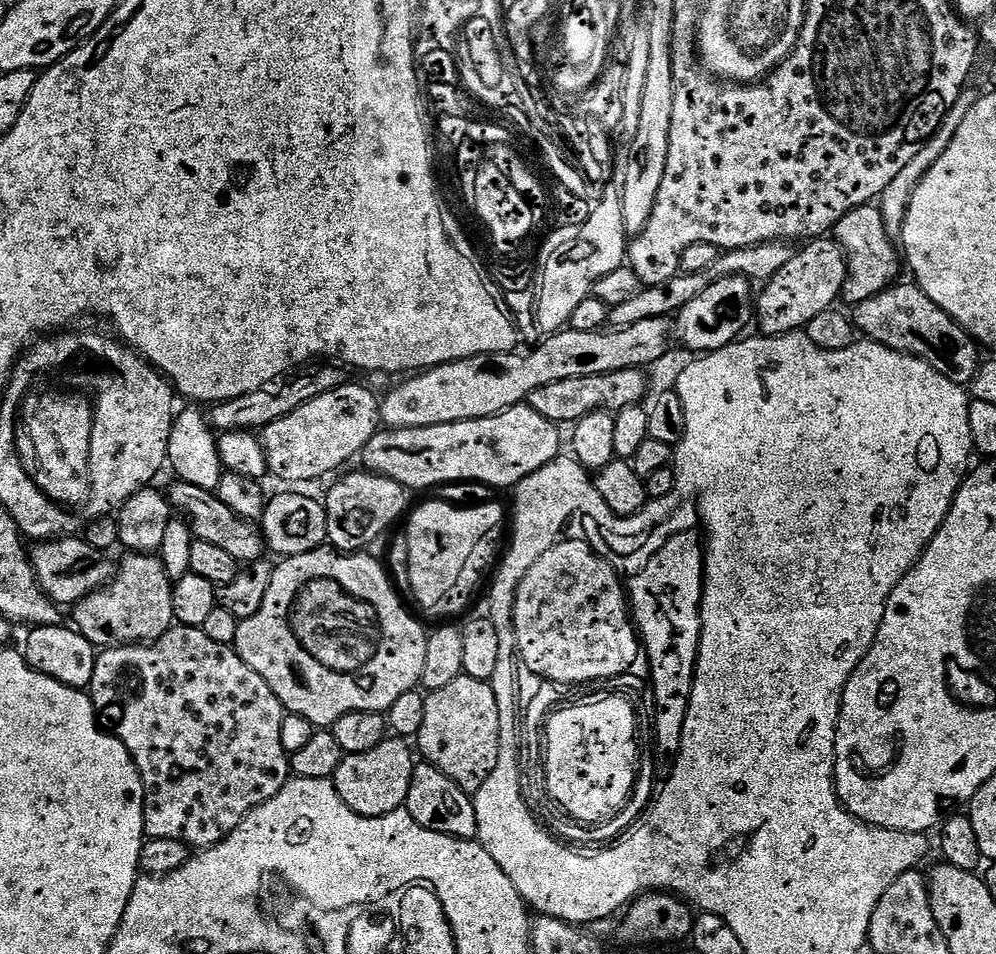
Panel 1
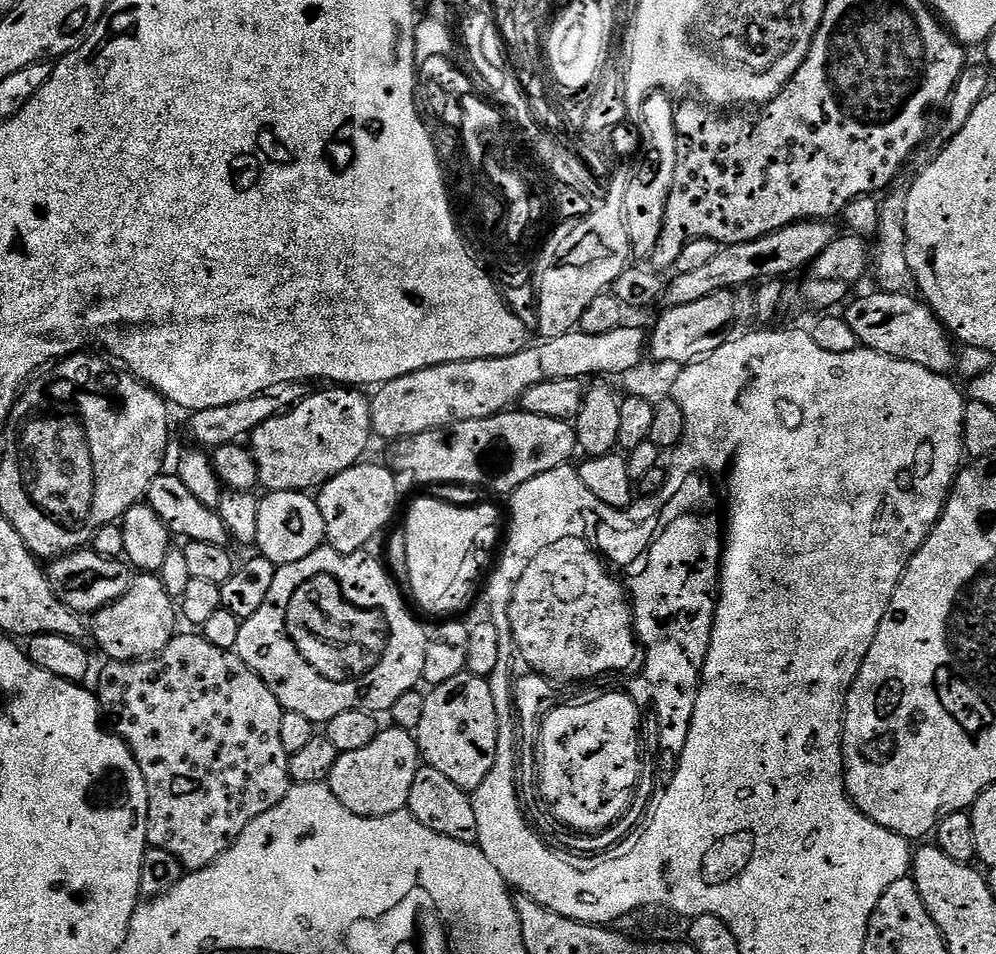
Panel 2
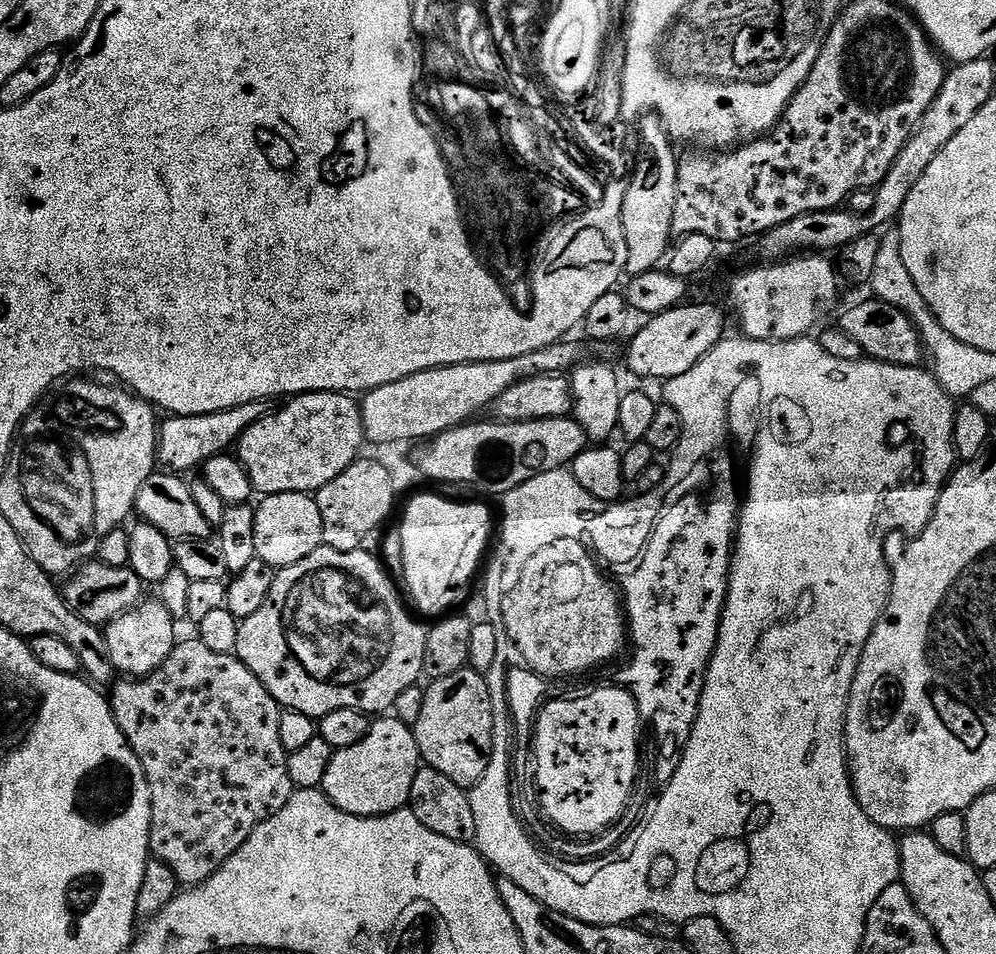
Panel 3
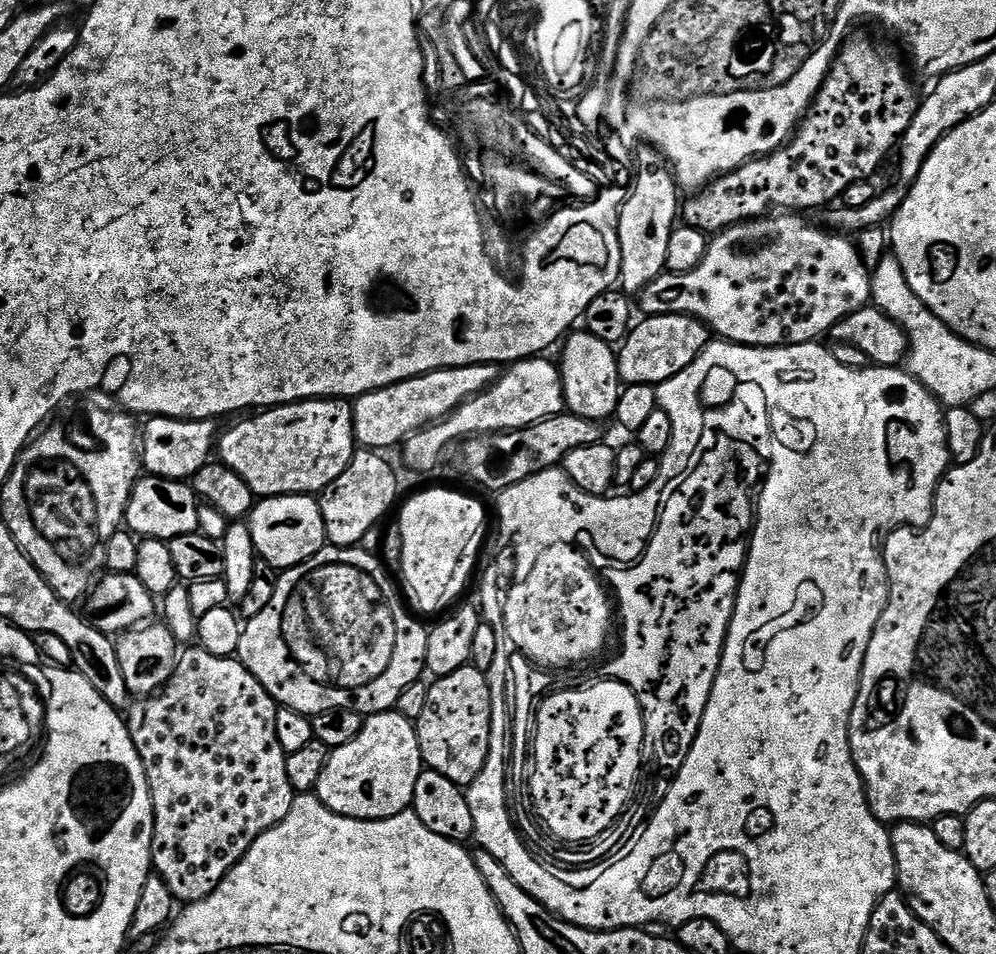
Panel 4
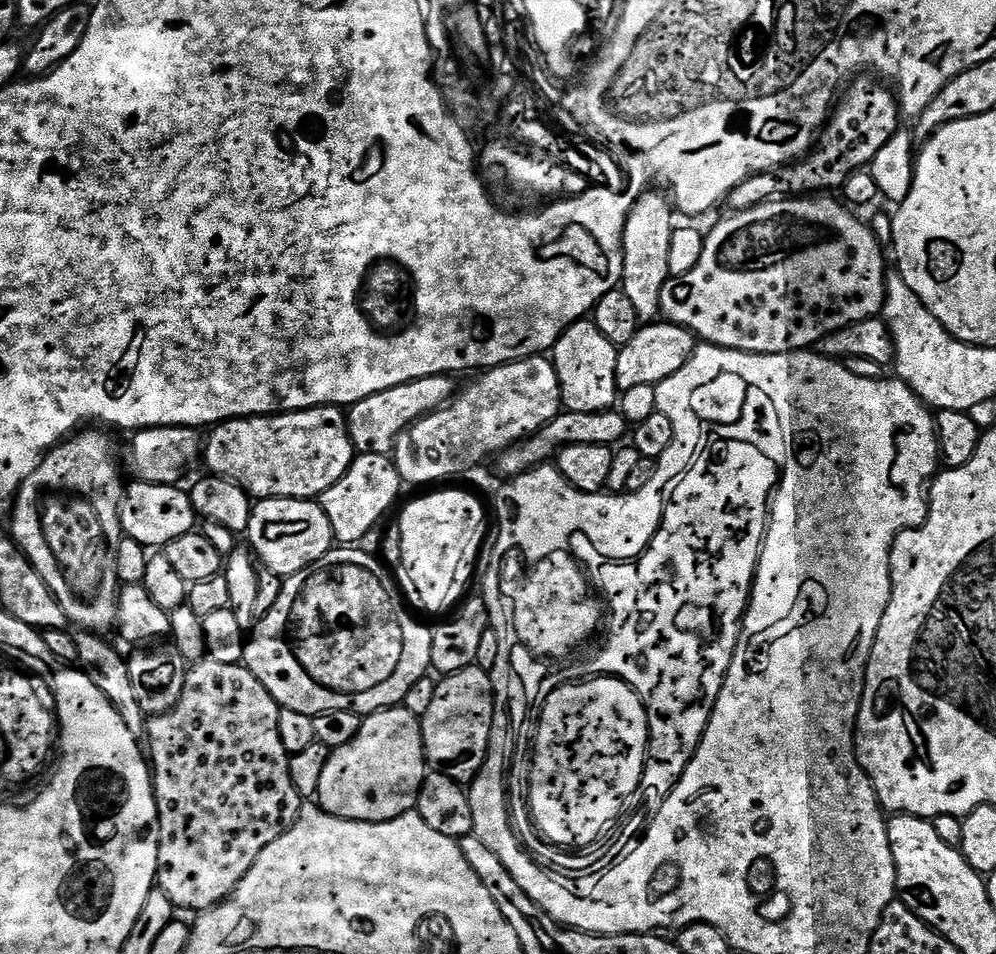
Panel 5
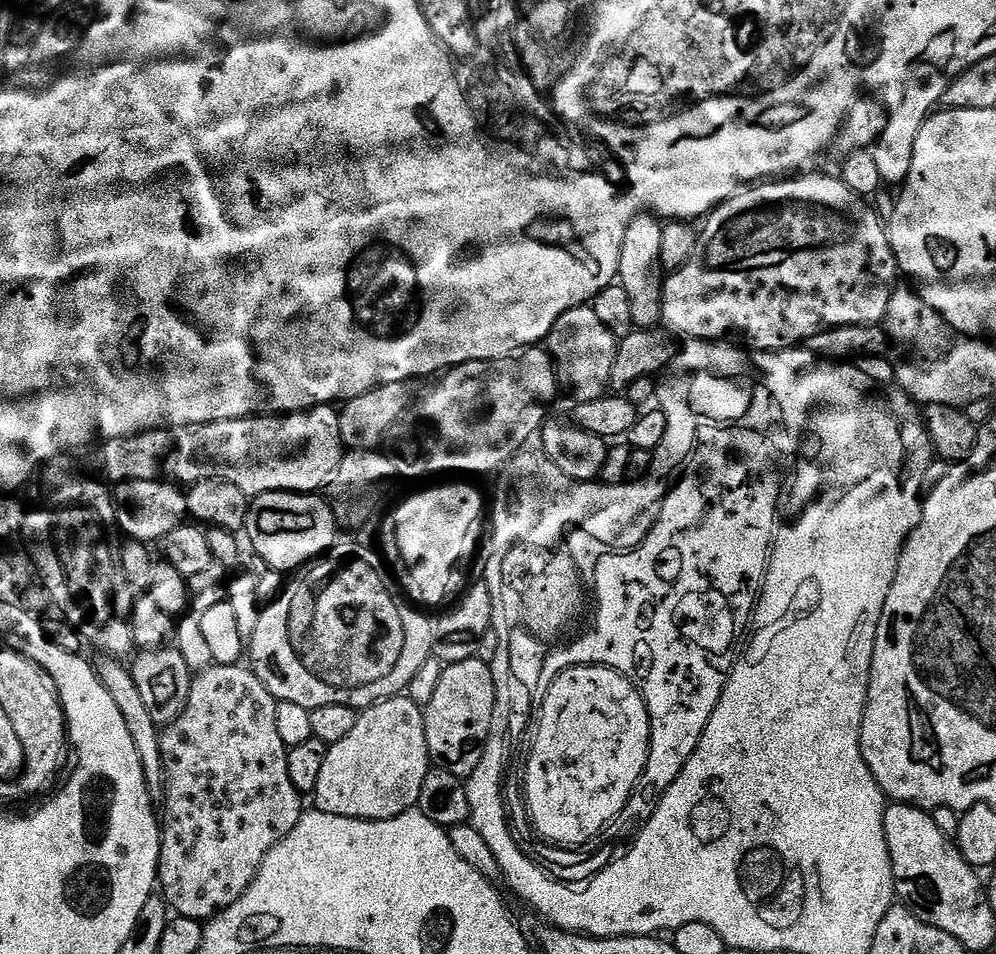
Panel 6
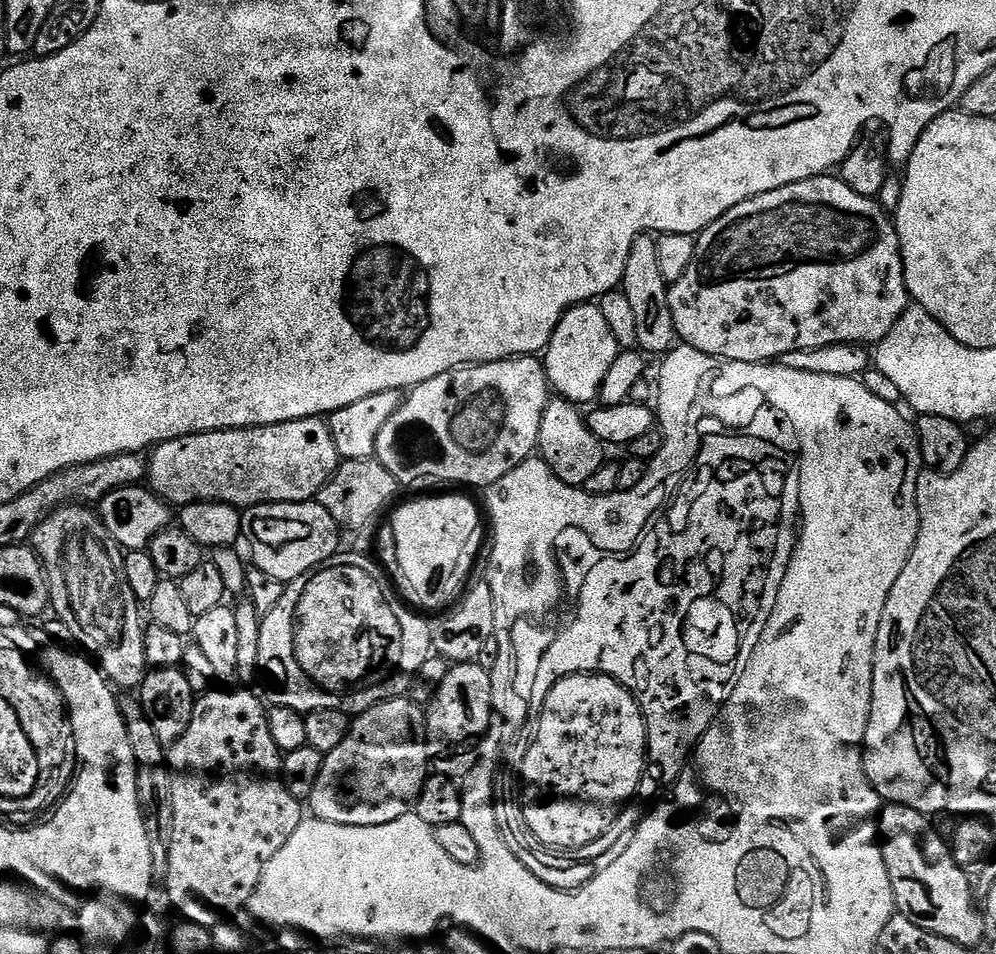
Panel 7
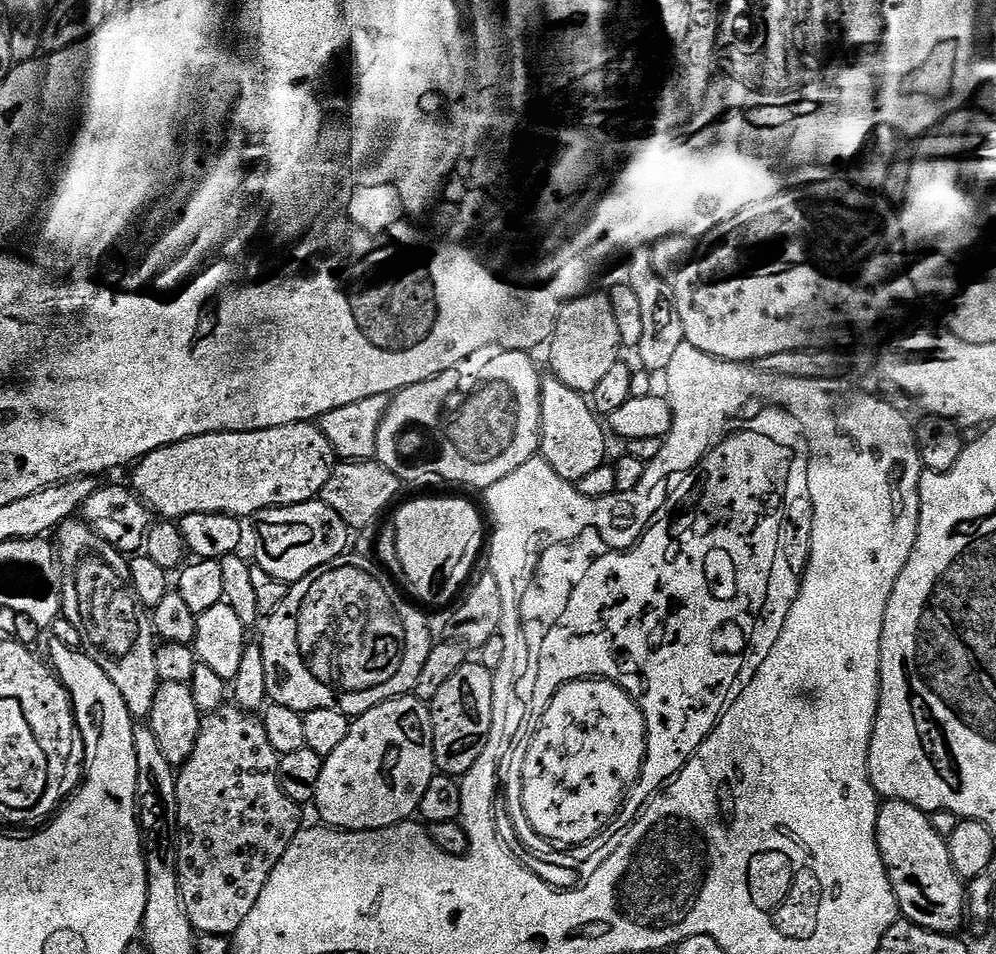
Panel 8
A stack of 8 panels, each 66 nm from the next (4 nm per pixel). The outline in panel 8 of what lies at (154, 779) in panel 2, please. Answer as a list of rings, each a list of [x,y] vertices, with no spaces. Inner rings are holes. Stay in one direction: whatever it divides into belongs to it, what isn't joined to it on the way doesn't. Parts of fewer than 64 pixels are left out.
[[[225,706],[207,713],[201,719],[198,738],[194,742],[194,750],[188,761],[179,765],[176,772],[177,828],[174,837],[177,850],[178,890],[186,914],[197,933],[231,937],[238,930],[243,919],[246,918],[246,914],[254,909],[254,902],[258,902],[258,896],[262,893],[262,888],[266,886],[267,879],[270,878],[274,866],[278,866],[278,862],[286,854],[287,848],[291,846],[292,840],[302,830],[300,822],[301,805],[295,804],[282,790],[282,786],[278,782],[279,765],[280,756],[274,750],[274,746],[270,746],[270,738],[266,738],[264,721],[259,715],[244,711],[237,706]]]

